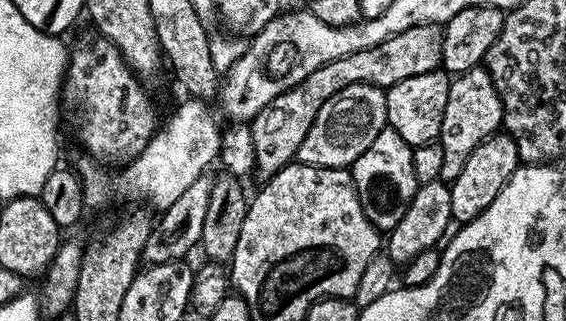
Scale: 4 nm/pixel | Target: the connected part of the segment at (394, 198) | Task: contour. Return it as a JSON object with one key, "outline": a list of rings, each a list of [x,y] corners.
{"outline":[[[386,126],[377,135],[375,142],[371,142],[365,153],[351,165],[359,202],[367,218],[379,230],[399,226],[399,218],[407,214],[407,206],[415,198],[419,185],[415,178],[413,150],[414,145],[403,142],[403,138],[399,138],[393,128]]]}

